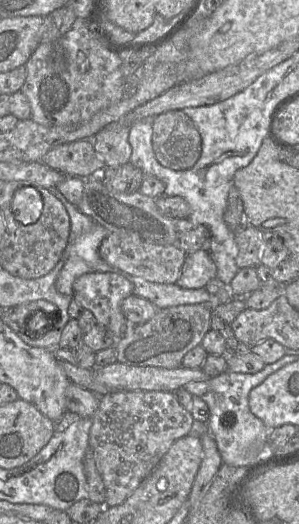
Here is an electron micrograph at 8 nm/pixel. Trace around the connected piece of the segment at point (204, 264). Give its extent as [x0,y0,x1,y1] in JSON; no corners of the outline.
[176,250,217,289]

